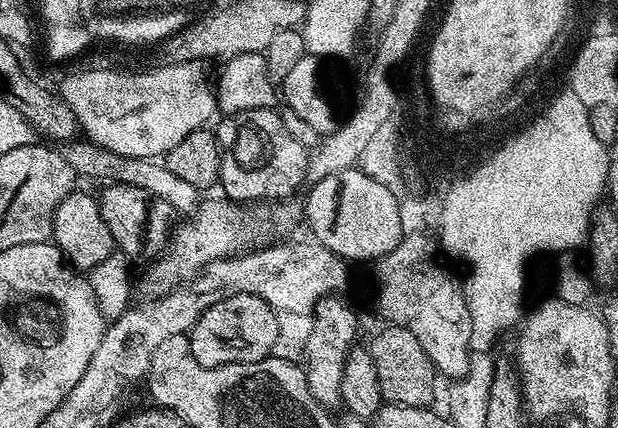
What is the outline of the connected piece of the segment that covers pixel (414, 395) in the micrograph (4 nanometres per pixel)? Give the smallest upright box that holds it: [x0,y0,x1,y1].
[370,325,438,408]

